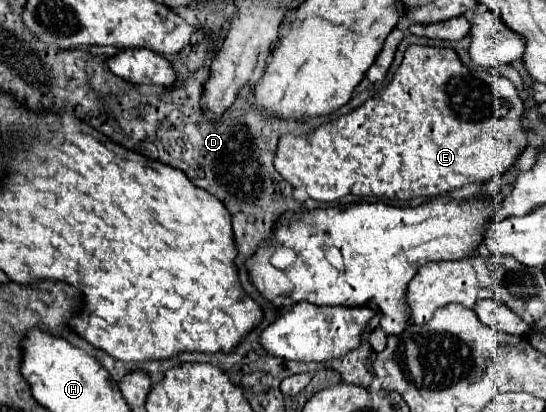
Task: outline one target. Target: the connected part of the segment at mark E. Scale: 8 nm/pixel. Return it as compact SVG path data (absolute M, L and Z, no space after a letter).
M408 46L392 82L378 96L366 100L350 114L318 126L308 138L282 136L274 168L292 188L304 186L308 196L318 202L332 202L346 194L388 200L440 196L464 184L492 180L510 170L528 144L530 130L522 120L524 104L506 76L466 68L452 48Z

